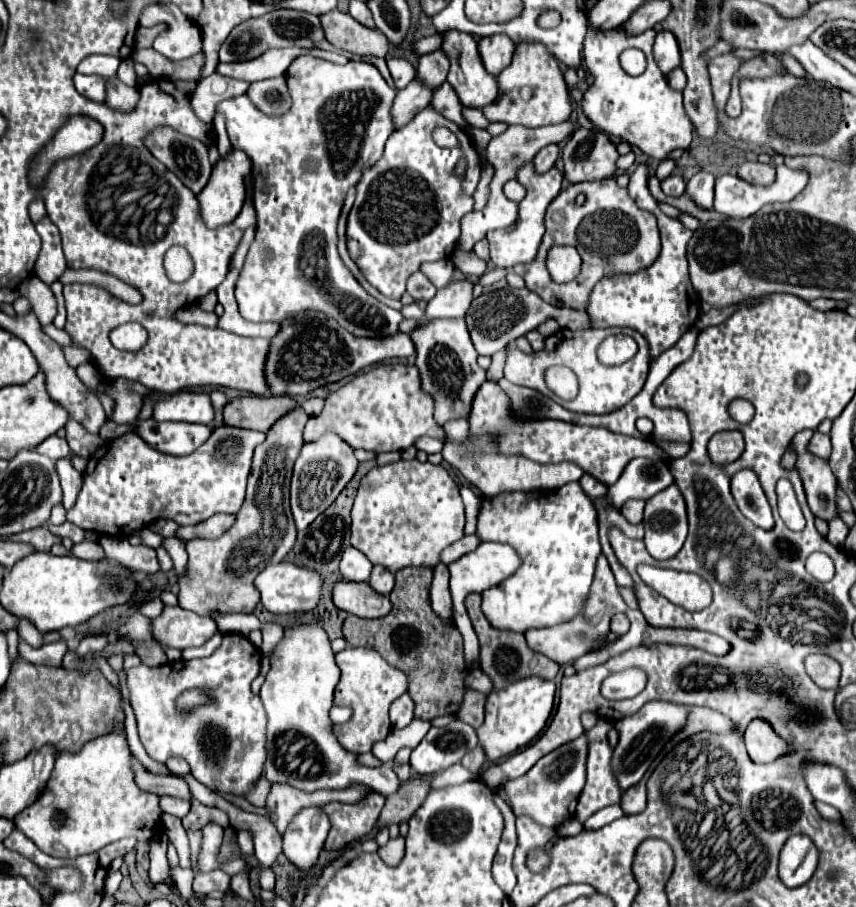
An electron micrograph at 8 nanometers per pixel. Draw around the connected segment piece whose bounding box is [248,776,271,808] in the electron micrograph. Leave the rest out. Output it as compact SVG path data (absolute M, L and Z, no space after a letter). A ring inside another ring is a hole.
M264 776L258 780L258 784L254 786L254 790L248 794L248 802L252 802L256 808L262 808L266 804L266 798L270 792L271 783L264 780Z

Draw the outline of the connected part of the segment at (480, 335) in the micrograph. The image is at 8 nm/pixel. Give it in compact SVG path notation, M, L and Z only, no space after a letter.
M502 288L496 292L482 294L480 298L472 300L472 306L466 314L466 324L468 324L470 336L472 336L472 342L478 350L478 354L492 356L492 354L500 352L502 348L506 348L516 338L528 334L530 330L538 328L542 322L546 322L550 318L554 318L562 328L570 328L570 330L592 328L592 320L588 316L588 312L576 312L572 308L554 308L552 304L544 302L536 292L532 292L528 288L522 288L522 290Z

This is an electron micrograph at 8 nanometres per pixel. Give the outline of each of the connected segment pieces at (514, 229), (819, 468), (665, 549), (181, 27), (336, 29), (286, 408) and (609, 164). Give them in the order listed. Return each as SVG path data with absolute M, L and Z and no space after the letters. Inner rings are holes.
M528 162L522 168L518 168L516 180L520 184L524 184L524 188L528 190L524 200L518 204L518 220L510 228L506 228L506 230L492 230L492 232L488 232L490 260L492 260L492 264L496 268L506 268L506 270L516 266L516 264L528 264L528 262L532 262L536 258L538 246L540 246L542 236L544 236L544 214L546 214L546 208L560 194L564 176L560 174L558 168L550 168L548 172L538 174L534 170L534 164Z
M804 430L798 432L792 440L792 448L798 454L796 468L800 470L804 490L808 496L808 506L816 518L822 518L826 522L832 522L834 518L840 516L838 506L836 506L836 478L830 472L830 466L826 460L812 456L806 446L812 438L814 430Z
M676 484L646 502L642 524L646 528L644 544L652 558L668 560L680 552L688 534L688 518L684 498Z
M166 4L148 6L140 16L140 26L156 24L166 24L166 30L162 30L152 44L152 48L160 52L164 58L184 60L200 52L202 48L200 28L194 26L194 22L188 20L178 8Z
M332 10L320 16L326 38L340 50L348 50L358 56L380 56L388 54L388 40L380 30L372 30L356 22L350 14Z
M240 396L224 406L224 424L268 432L268 428L272 428L280 416L292 412L292 408L298 408L298 402L290 396Z
M576 130L562 150L562 160L564 176L570 182L590 182L608 178L616 172L618 152L606 132Z

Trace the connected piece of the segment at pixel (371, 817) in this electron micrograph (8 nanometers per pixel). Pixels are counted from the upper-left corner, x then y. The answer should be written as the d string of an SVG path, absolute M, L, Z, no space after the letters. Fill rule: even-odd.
M372 792L362 800L362 806L351 806L332 802L322 806L322 810L330 816L332 828L326 840L326 848L344 848L352 840L358 840L376 826L380 812L384 808L384 796Z

